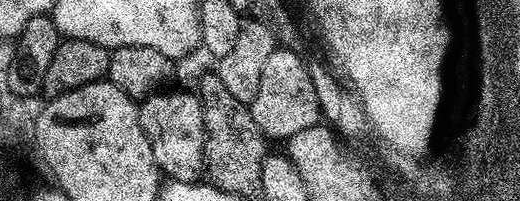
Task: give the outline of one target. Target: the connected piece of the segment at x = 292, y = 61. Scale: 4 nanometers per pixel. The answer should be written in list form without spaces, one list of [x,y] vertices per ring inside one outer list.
[[[276,47],[272,55],[268,55],[264,76],[260,79],[260,91],[256,93],[256,99],[248,103],[252,119],[256,119],[256,127],[260,127],[266,138],[289,139],[300,131],[319,124],[323,116],[322,105],[311,89],[307,72],[308,67],[301,52]]]

